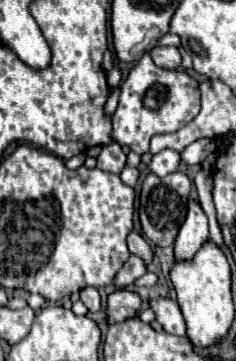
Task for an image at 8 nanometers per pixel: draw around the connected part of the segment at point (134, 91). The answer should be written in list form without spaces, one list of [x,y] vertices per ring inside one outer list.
[[[145,53],[139,63],[129,71],[127,79],[121,83],[119,107],[113,121],[113,139],[119,145],[127,145],[131,151],[143,155],[149,151],[149,141],[159,133],[175,133],[183,125],[191,123],[201,109],[201,89],[199,81],[185,73],[183,69],[161,69],[157,67],[149,53]]]

